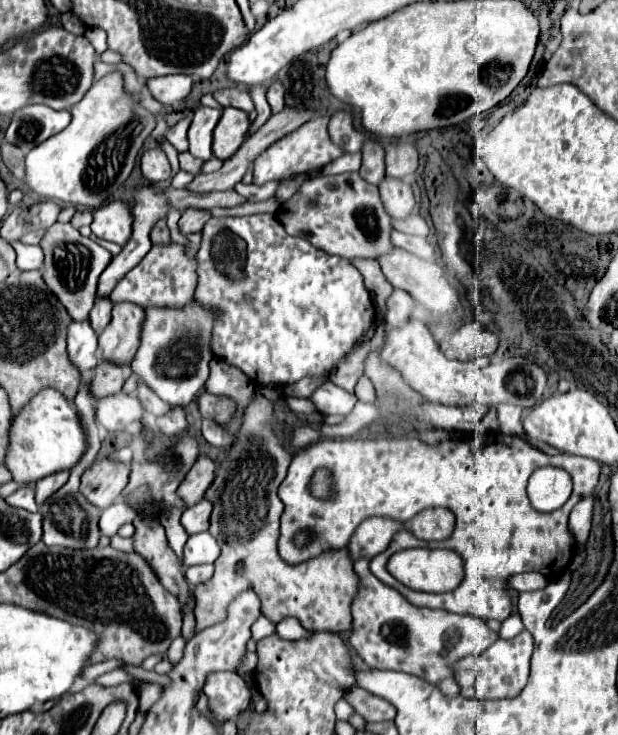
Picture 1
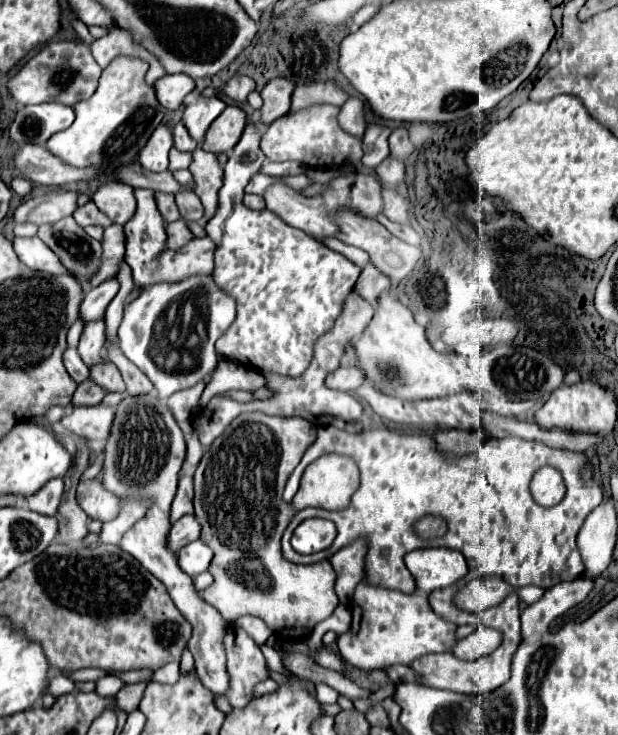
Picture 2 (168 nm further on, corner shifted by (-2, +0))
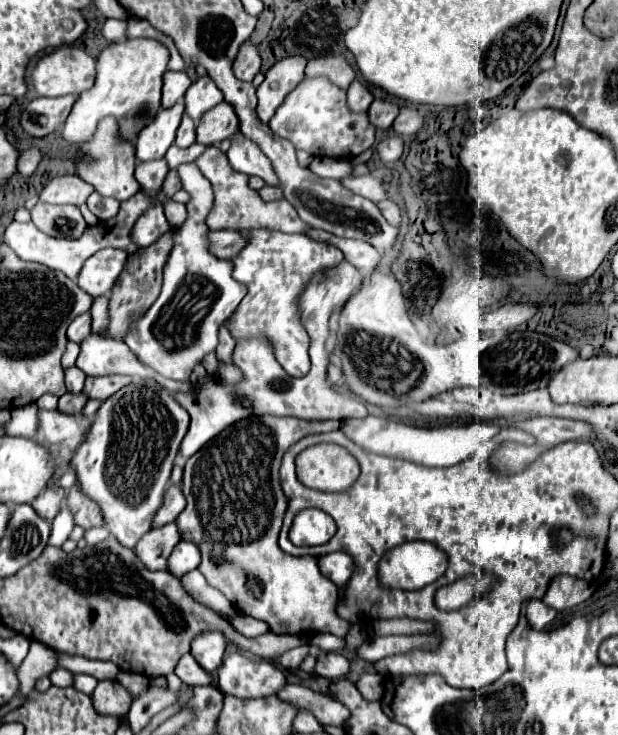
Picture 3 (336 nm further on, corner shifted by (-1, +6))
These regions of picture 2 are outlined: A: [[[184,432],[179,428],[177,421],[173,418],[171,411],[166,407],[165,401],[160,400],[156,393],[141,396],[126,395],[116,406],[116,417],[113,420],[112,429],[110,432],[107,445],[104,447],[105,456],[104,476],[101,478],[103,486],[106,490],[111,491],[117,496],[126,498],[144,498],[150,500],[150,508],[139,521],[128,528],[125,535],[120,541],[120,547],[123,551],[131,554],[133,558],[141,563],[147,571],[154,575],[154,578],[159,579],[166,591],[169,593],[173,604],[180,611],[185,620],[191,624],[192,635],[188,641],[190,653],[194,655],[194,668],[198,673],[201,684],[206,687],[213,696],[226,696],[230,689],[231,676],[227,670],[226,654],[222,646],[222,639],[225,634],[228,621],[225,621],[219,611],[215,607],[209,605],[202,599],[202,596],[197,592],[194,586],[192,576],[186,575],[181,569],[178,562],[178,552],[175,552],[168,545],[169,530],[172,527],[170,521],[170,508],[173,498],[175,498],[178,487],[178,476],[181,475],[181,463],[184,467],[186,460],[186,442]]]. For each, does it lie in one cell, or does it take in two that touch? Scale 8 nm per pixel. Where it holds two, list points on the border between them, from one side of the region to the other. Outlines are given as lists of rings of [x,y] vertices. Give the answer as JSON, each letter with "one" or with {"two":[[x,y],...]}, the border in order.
{"A":"one"}

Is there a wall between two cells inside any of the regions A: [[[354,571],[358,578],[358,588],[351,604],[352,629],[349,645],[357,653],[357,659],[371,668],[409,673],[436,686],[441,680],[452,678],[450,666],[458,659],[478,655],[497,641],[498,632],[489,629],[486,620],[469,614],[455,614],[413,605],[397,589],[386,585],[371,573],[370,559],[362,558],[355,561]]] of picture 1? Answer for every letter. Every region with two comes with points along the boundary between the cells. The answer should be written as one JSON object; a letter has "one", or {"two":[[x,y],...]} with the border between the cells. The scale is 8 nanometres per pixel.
{"A":"one"}

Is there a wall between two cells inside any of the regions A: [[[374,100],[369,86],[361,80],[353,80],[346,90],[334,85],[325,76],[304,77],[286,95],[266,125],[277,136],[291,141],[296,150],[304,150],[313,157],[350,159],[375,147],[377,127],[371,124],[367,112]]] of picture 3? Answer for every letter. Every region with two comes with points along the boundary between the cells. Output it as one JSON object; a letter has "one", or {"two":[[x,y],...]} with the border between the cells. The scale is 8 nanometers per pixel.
{"A":{"two":[[347,90],[347,105],[353,111],[366,112]]}}

